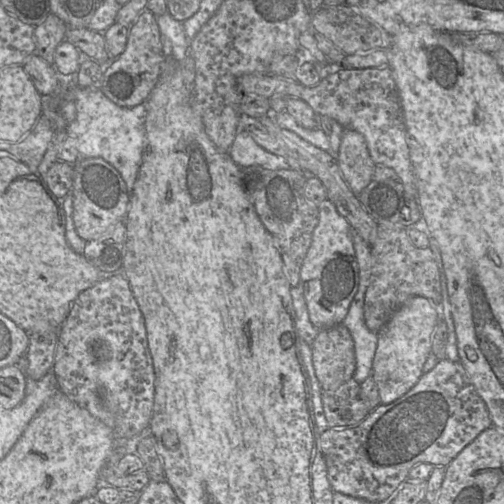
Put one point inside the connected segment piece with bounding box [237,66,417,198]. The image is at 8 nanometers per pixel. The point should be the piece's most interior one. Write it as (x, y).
(366, 100)

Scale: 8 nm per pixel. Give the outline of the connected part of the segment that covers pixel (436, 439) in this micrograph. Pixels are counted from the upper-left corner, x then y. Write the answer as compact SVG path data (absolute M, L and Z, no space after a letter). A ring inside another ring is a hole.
M440 361L404 396L389 405L378 405L357 426L328 429L320 434L329 483L335 493L375 503L387 503L407 480L409 471L420 463L446 468L481 432L492 427L489 410L477 393L461 362Z

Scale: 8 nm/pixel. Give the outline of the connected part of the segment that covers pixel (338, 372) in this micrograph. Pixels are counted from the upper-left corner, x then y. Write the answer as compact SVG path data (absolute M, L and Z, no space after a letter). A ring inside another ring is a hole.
M342 323L320 330L311 346L315 373L324 391L335 391L353 378L356 369L354 341Z

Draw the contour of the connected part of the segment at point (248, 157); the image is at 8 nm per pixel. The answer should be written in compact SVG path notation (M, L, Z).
M239 130L228 153L240 167L261 166L269 170L289 169L288 162L258 145L246 130Z

